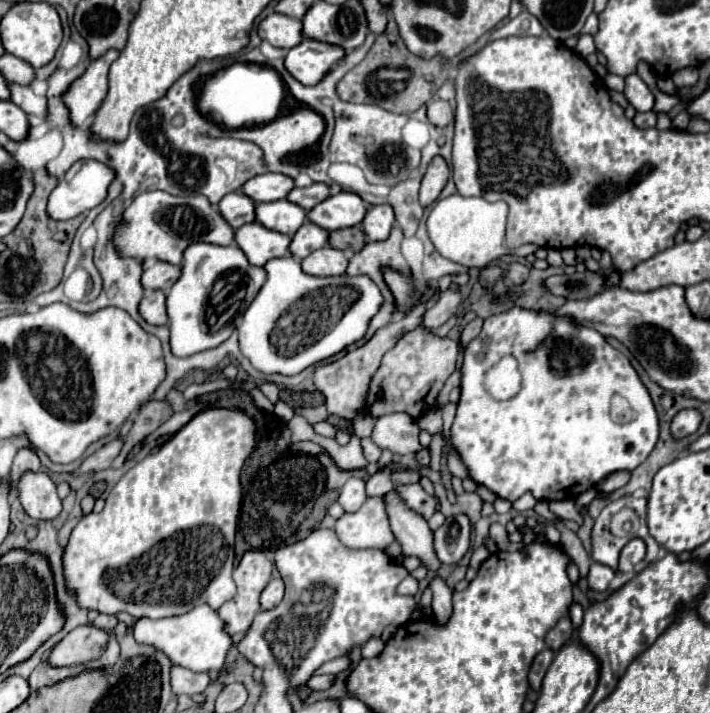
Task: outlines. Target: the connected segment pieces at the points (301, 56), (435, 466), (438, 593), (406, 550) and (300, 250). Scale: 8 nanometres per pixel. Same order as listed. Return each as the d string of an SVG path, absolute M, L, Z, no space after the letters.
M305 38L301 44L293 46L287 52L285 68L301 84L311 84L313 86L341 58L343 58L343 48Z
M435 434L433 440L431 440L431 464L429 468L431 470L441 470L441 464L439 464L439 456L441 456L441 448L443 448L443 434Z
M435 576L429 588L433 592L431 604L433 616L439 624L445 624L451 616L451 592L453 590L447 586L447 582L441 576Z
M393 492L385 494L385 498L391 528L397 542L403 548L403 554L417 556L421 558L423 566L427 566L429 570L437 570L441 562L435 558L433 552L433 534L429 530L429 524L415 512L407 510Z
M305 222L305 224L295 232L295 236L291 238L289 252L291 252L297 260L303 260L303 258L309 256L311 252L323 248L323 246L327 244L327 236L329 236L327 230L319 228L317 224Z

